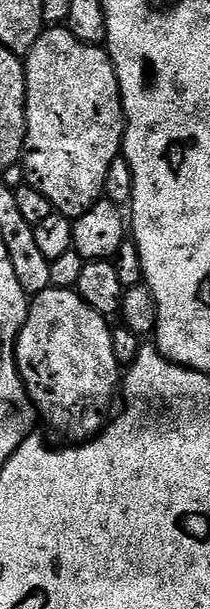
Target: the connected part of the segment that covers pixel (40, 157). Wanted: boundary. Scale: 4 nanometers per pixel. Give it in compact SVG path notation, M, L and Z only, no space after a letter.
M66 27L43 28L40 39L36 39L29 53L25 54L24 64L26 66L26 147L20 164L26 170L25 184L36 187L36 191L40 191L40 195L44 195L44 199L52 203L54 210L63 213L65 217L76 219L84 215L84 211L88 211L98 201L103 200L104 175L108 175L108 167L112 167L112 163L122 152L122 136L126 134L126 116L122 114L122 92L118 86L114 64L110 62L110 55L102 45L89 45L76 39L76 35L72 35Z

